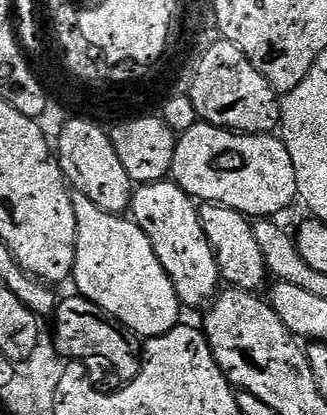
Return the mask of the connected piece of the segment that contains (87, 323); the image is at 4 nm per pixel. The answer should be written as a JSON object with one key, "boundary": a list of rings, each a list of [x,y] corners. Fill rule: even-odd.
{"boundary":[[[71,294],[67,300],[57,301],[54,315],[54,337],[52,343],[54,349],[67,361],[73,360],[103,360],[114,367],[116,375],[122,382],[129,382],[138,377],[142,368],[142,348],[139,337],[128,331],[119,320],[113,320],[108,313],[100,310],[92,302],[84,297]]]}

